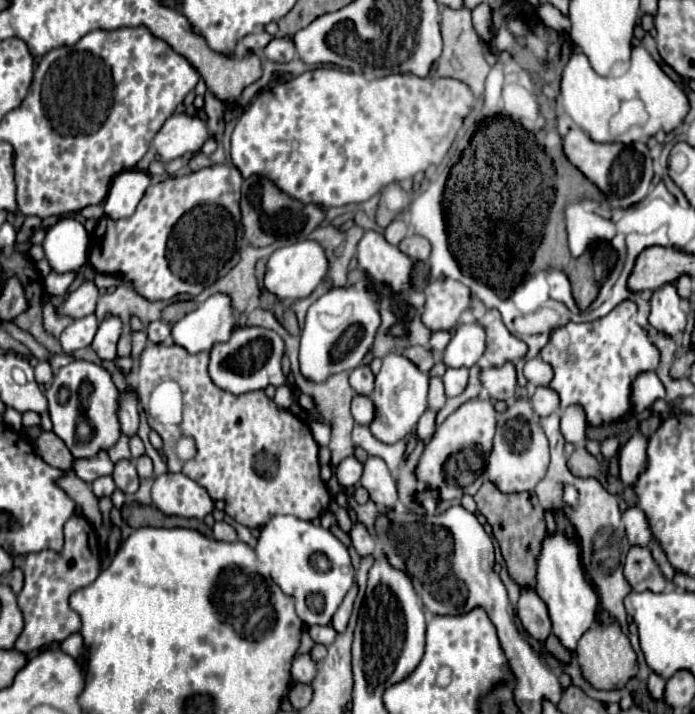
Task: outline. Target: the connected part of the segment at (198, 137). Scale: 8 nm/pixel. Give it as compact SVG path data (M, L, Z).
M173 113L153 139L153 145L161 159L169 161L191 151L201 151L201 145L209 139L207 125L199 117L187 113Z

